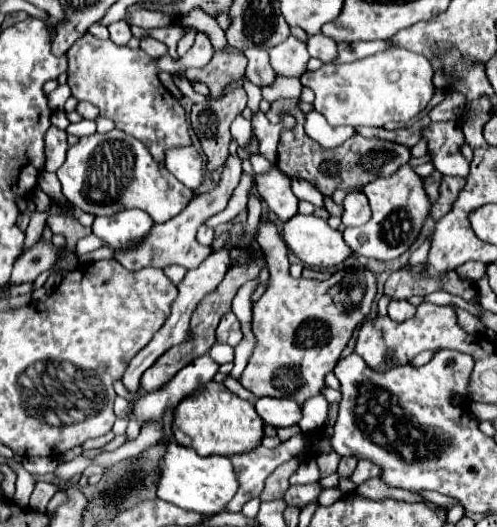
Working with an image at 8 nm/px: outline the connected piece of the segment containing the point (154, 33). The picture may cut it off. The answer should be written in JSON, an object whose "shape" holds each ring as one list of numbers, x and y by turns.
{"shape":[[180,24,169,25,162,28,143,29,137,26,130,26,133,37,150,35,168,47,168,53,173,59,178,59,176,52,177,43,185,33,185,27]]}

